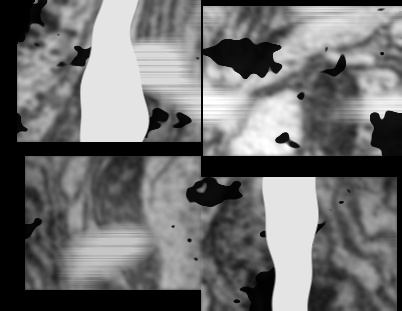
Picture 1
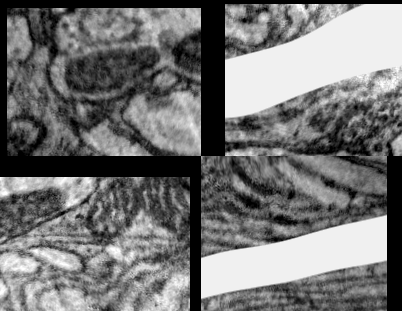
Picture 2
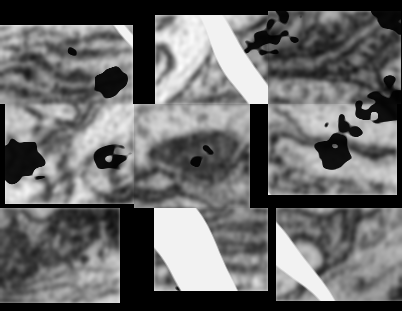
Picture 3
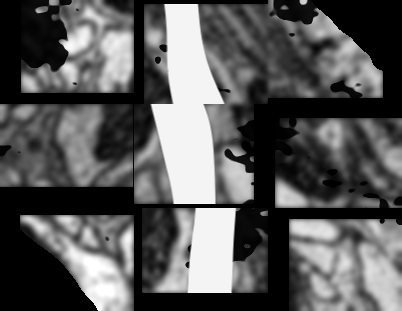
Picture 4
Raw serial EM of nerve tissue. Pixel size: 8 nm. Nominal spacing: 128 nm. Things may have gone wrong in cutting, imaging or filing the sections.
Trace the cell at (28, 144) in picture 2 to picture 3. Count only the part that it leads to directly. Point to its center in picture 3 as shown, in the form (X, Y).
(195, 132)

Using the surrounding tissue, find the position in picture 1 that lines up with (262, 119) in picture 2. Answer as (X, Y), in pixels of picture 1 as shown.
(158, 137)

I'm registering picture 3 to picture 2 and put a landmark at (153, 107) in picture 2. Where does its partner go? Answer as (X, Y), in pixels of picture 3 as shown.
(155, 201)

